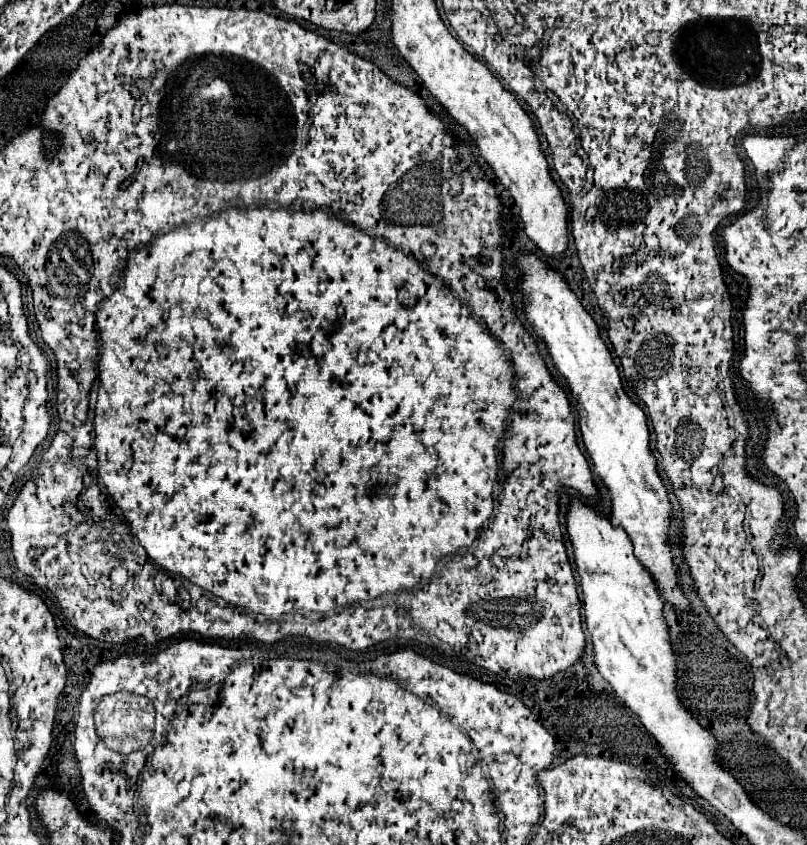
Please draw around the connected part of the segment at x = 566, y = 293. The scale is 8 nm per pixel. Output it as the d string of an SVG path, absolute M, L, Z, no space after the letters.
M522 255L518 265L524 273L520 287L524 291L526 317L534 325L536 335L546 343L556 369L568 381L578 411L584 447L598 477L612 495L610 521L628 533L634 545L634 557L654 577L664 601L676 613L688 615L692 605L682 591L678 565L674 563L670 549L668 529L672 525L672 503L658 473L658 461L650 449L646 413L628 397L594 319L582 307L580 299L570 291L566 279L552 267L544 265L536 255Z

